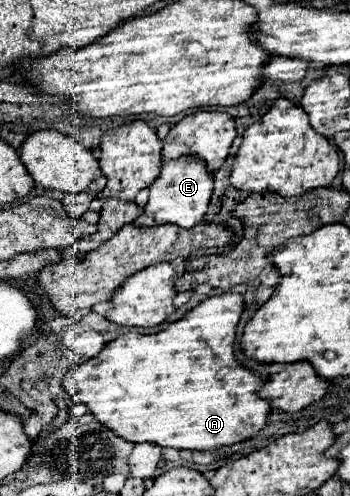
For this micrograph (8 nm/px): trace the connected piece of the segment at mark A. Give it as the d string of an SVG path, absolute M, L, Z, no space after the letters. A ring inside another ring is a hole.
M227 292L209 296L187 312L187 316L171 322L167 330L157 334L127 332L111 340L99 356L69 370L63 386L71 396L83 402L101 424L135 444L153 442L177 450L217 450L257 436L271 414L271 406L269 400L259 396L257 384L245 386L245 368L239 364L233 350L237 318L243 310L245 300L241 294Z

